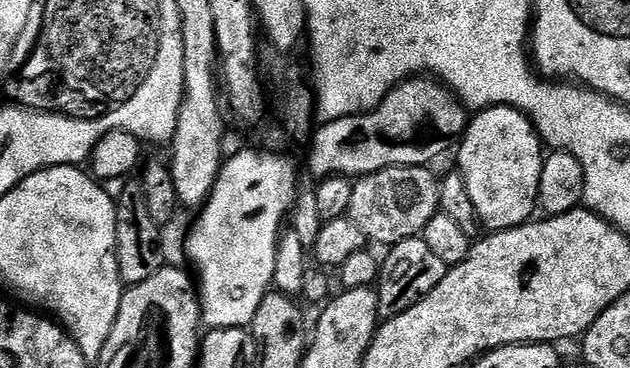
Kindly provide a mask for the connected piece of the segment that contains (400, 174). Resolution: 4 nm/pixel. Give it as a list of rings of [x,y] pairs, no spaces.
[[[391,165],[389,169],[359,178],[352,187],[347,217],[364,232],[369,242],[377,241],[383,247],[402,243],[402,239],[421,236],[426,223],[430,223],[430,219],[440,212],[440,182],[432,171],[423,165]]]

